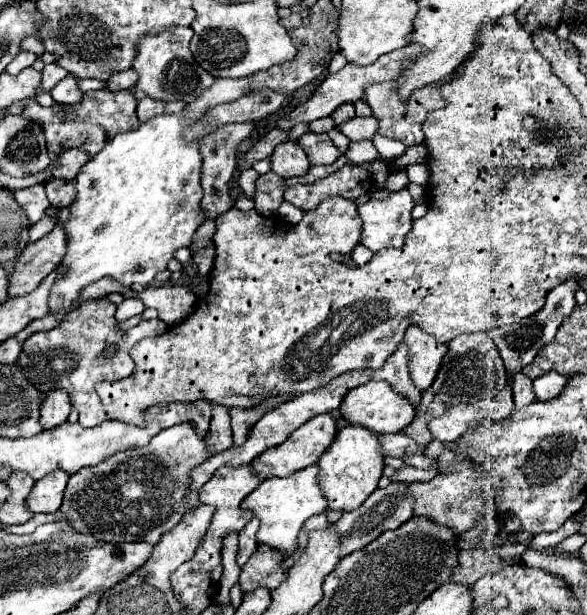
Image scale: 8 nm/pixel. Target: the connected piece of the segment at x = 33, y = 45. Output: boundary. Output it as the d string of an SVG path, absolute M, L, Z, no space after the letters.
M32 35L25 38L21 43L21 50L33 52L37 56L45 53L43 42L38 35Z

